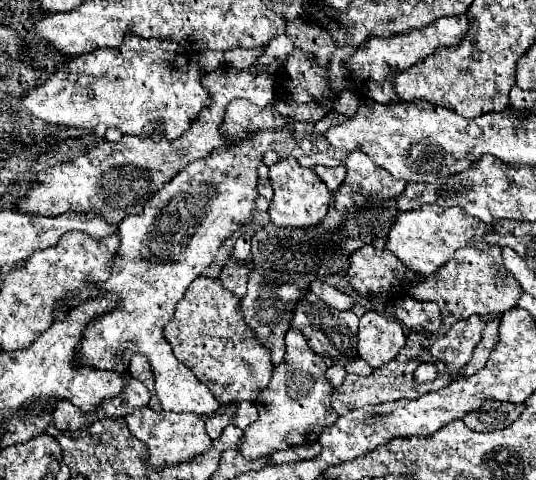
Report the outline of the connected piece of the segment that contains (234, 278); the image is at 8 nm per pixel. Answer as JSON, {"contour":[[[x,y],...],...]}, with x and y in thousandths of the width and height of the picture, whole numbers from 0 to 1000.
{"contour":[[[431,529],[427,542],[424,542],[424,550],[412,558],[409,588],[424,604],[431,604],[442,621],[453,621],[461,613],[461,583],[465,583],[468,563],[472,563],[472,538],[461,538],[457,546],[446,546]]]}

